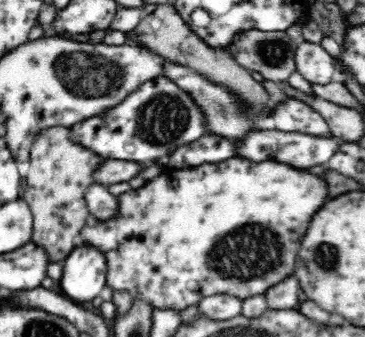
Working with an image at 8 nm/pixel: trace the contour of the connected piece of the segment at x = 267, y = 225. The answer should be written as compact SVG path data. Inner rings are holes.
M230 158L223 160L220 164L196 166L196 172L184 172L184 169L169 168L147 180L141 188L131 189L118 197L118 211L120 211L118 218L101 220L93 216L82 228L78 242L90 243L104 251L108 263L105 281L112 290L126 290L133 297L148 301L150 305L154 305L155 309L172 307L184 311L190 304L199 302L204 297L220 293L234 295L244 300L254 295L265 294L268 288L280 284L282 280L286 280L294 272L294 260L298 256L302 240L310 228L314 214L328 202L328 194L330 194L330 188L322 176L316 176L308 170L298 170L298 168L292 168L290 164L276 161L254 162L248 158Z

